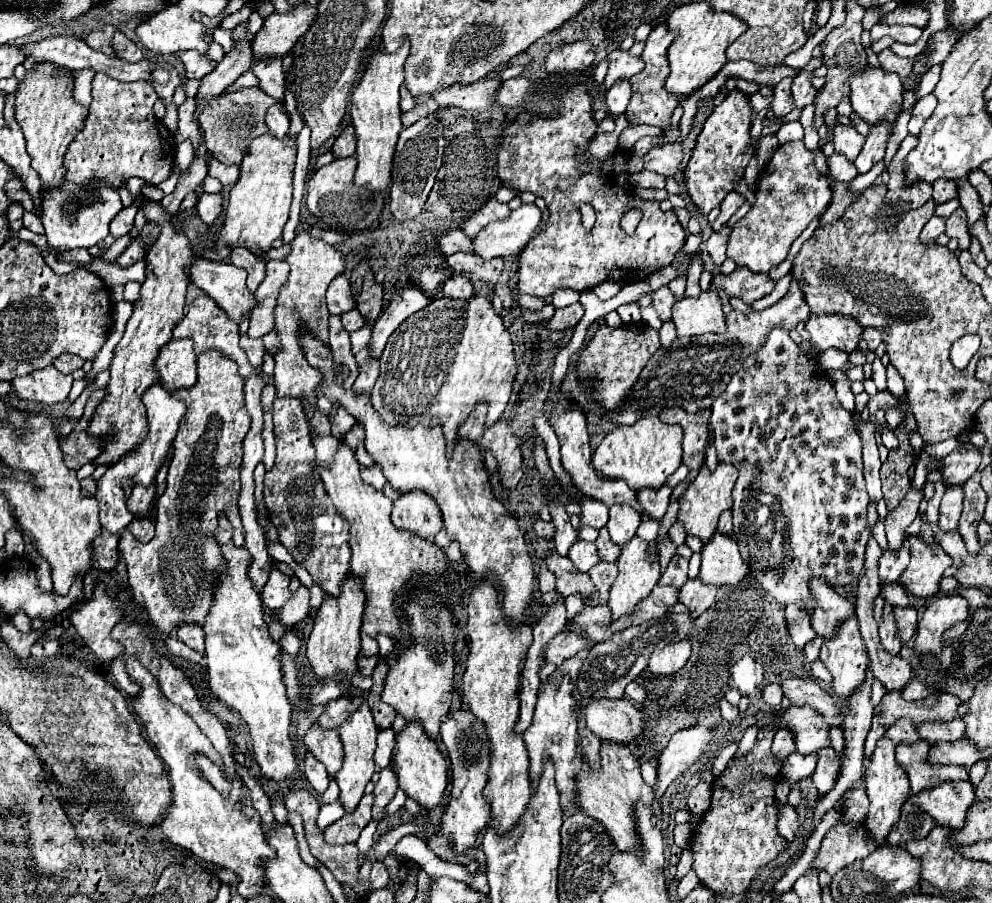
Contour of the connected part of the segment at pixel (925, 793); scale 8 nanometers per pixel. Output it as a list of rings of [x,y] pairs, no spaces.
[[[938,782],[934,788],[926,788],[918,794],[910,794],[910,802],[918,804],[924,812],[928,812],[936,822],[948,826],[962,826],[966,810],[970,802],[974,802],[976,794],[970,782]]]

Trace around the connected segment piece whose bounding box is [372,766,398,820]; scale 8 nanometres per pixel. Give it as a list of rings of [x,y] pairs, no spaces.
[[[386,766],[380,770],[380,778],[376,782],[376,788],[374,788],[374,794],[376,794],[376,800],[374,800],[374,810],[372,810],[372,816],[376,820],[382,820],[386,814],[384,814],[384,806],[392,800],[394,792],[396,792],[398,784],[396,784],[396,774],[392,770],[392,766]]]

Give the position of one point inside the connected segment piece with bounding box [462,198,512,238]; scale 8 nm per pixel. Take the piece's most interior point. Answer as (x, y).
(493, 210)

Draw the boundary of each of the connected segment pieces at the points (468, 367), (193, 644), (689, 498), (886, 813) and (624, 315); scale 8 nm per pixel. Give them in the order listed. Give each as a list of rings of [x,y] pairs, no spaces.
[[[474,296],[466,302],[438,298],[430,302],[424,312],[418,312],[418,316],[404,320],[388,338],[380,356],[380,376],[370,394],[370,402],[382,420],[392,426],[442,426],[448,458],[452,458],[458,442],[458,426],[478,402],[484,400],[488,404],[486,428],[502,416],[514,376],[512,340],[490,300],[486,296]]]
[[[182,624],[182,628],[176,630],[176,636],[190,648],[194,648],[196,652],[204,654],[204,630],[200,626],[192,626],[192,624]]]
[[[718,464],[718,468],[714,472],[708,472],[706,466],[702,466],[700,474],[696,476],[696,480],[686,488],[686,492],[680,496],[680,510],[678,510],[678,522],[684,526],[686,534],[700,538],[702,542],[708,542],[708,538],[712,538],[712,534],[716,532],[718,526],[718,518],[724,510],[732,508],[732,486],[738,478],[738,470],[730,464]]]
[[[880,738],[878,744],[876,744],[876,750],[874,750],[872,758],[870,758],[868,770],[864,774],[866,792],[868,792],[868,798],[870,798],[870,814],[866,818],[866,828],[868,828],[868,832],[872,834],[872,838],[878,844],[886,844],[890,830],[900,820],[900,808],[908,800],[908,794],[910,794],[908,774],[896,764],[894,748],[896,748],[894,742],[890,742],[888,738]]]
[[[624,304],[616,312],[624,320],[624,324],[638,324],[638,322],[642,322],[642,314],[640,314],[640,306],[638,304]]]

